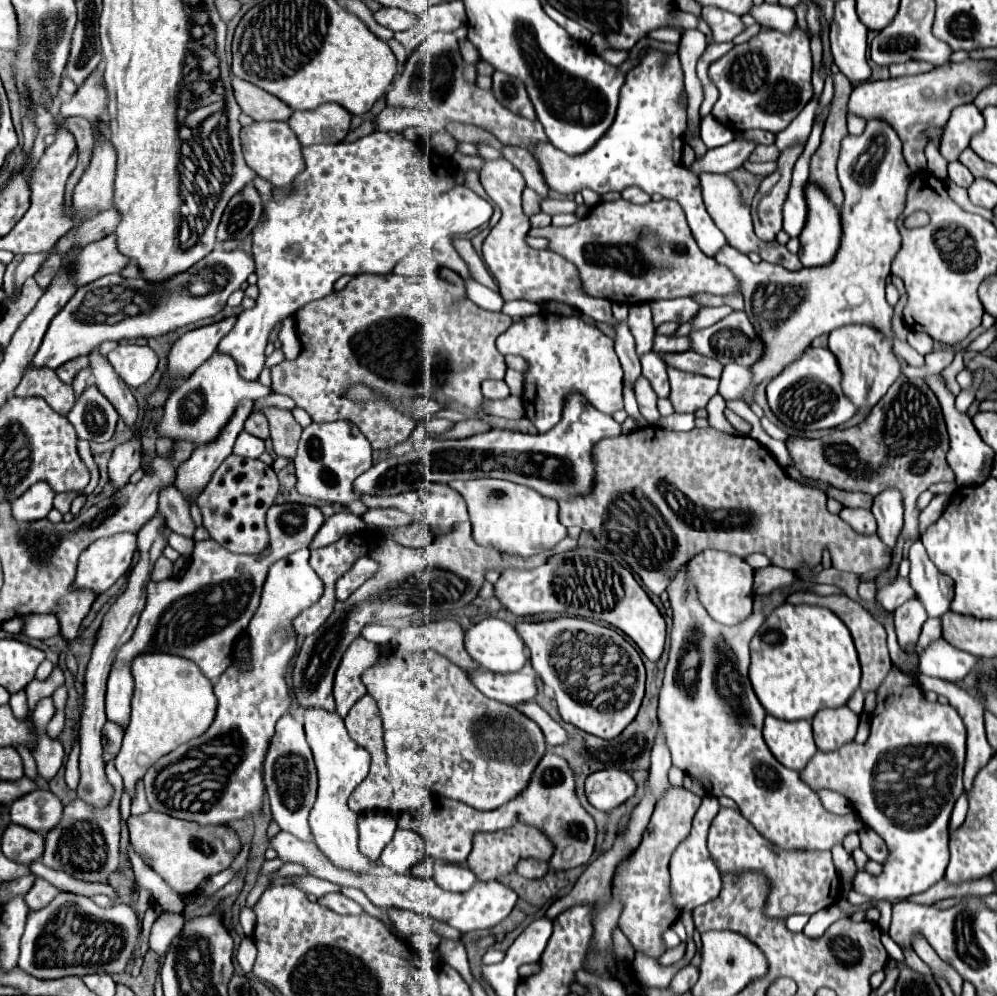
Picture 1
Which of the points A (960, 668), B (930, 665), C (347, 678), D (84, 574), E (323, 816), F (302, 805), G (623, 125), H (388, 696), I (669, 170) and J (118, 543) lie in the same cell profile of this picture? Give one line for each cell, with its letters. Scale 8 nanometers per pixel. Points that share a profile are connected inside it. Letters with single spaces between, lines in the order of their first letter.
A B
C
D J
E
F
G I
H

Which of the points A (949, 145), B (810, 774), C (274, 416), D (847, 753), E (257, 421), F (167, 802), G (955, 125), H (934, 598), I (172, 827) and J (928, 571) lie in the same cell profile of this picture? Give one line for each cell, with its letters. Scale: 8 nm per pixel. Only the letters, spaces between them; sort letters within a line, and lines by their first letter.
A G
B D
C
E
F
H J
I

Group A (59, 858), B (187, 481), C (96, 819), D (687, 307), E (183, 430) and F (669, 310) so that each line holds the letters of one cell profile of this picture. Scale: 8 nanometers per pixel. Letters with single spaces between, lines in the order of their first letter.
A C
B
D F
E

